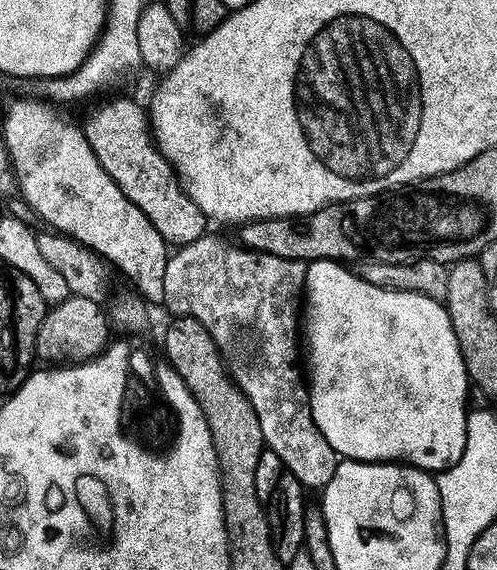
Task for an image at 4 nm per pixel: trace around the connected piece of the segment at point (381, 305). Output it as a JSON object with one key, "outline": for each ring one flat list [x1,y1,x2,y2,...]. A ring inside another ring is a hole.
{"outline":[[336,260,308,262,305,271,305,292,303,294,303,337,309,340,309,369,307,365,307,385,309,406,313,412,319,431,331,443,331,447,342,458,351,461,370,463,408,463,426,471,440,471,449,468,463,455,465,446,465,419,467,416,467,398,471,388,469,372,465,369,455,331,451,327,449,312,436,297,408,293,398,289,375,287,357,276,352,268,344,269]]}

